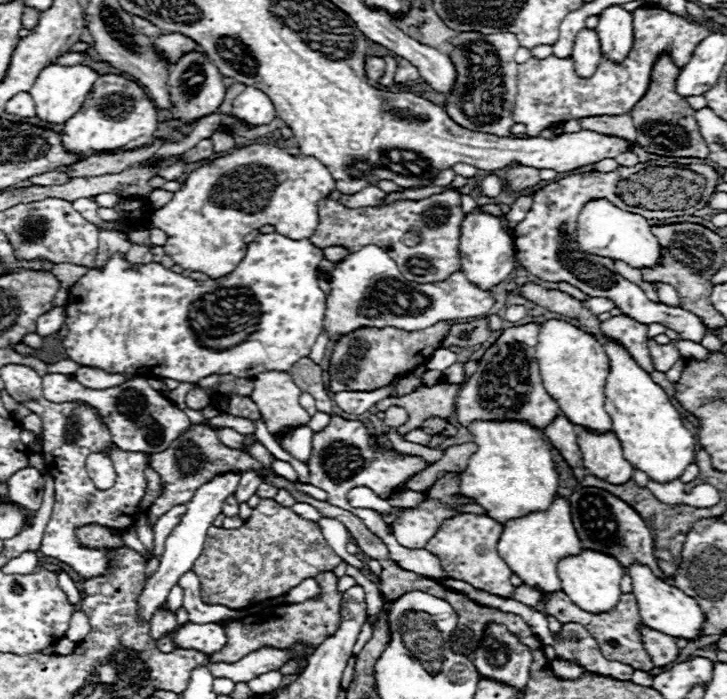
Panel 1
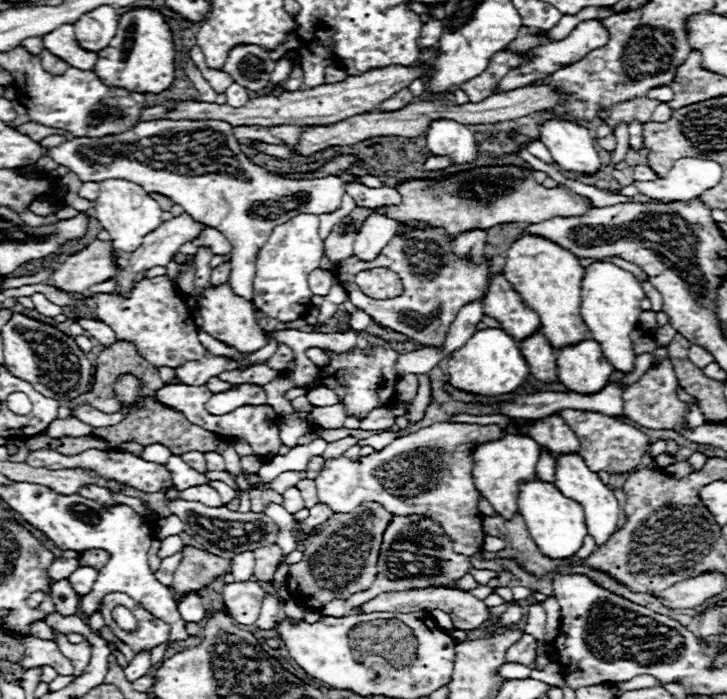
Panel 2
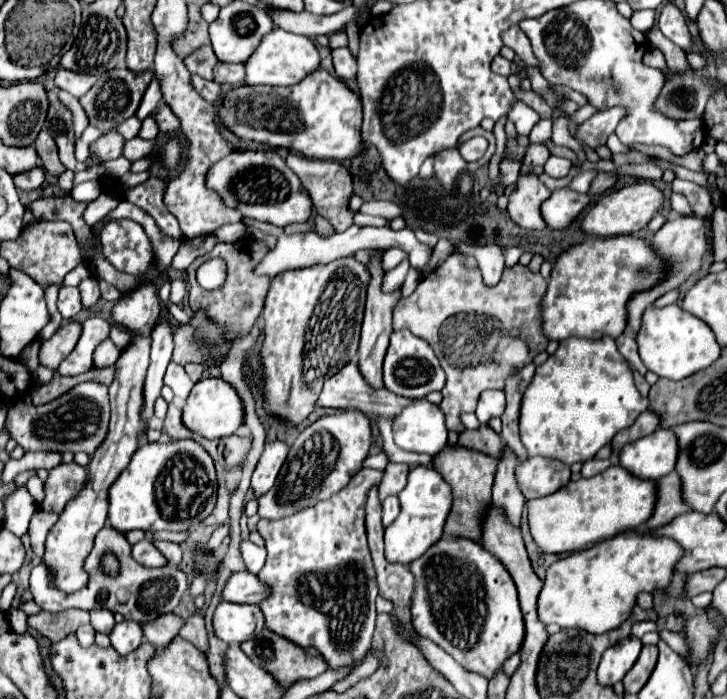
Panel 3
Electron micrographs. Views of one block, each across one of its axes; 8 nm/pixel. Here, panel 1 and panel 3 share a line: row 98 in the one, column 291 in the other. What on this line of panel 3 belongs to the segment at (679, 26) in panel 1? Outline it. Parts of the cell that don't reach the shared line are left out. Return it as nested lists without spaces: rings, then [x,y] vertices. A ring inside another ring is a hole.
[[[362,468],[352,478],[352,484],[336,492],[336,496],[330,496],[328,500],[318,502],[316,506],[306,508],[304,512],[296,512],[288,518],[260,520],[258,524],[258,532],[266,540],[268,550],[266,564],[258,572],[258,580],[262,580],[262,584],[268,584],[270,590],[264,602],[258,604],[260,610],[264,612],[266,626],[272,632],[292,640],[294,644],[300,644],[302,648],[314,646],[332,668],[362,660],[372,642],[376,620],[374,600],[378,596],[378,584],[366,542],[364,504],[370,486],[380,484],[380,480],[382,480],[380,470]]]

